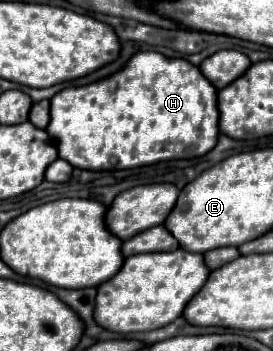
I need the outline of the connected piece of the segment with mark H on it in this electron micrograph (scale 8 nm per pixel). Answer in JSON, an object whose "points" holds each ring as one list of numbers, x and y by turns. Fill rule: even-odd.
{"points":[[156,51,136,53,128,65,84,87,68,87,50,101,48,135,56,141,62,159,68,159,78,169,112,171,154,165,170,159,194,159,206,155,218,141,218,103,216,87,204,79,202,71,186,59,170,59]]}

